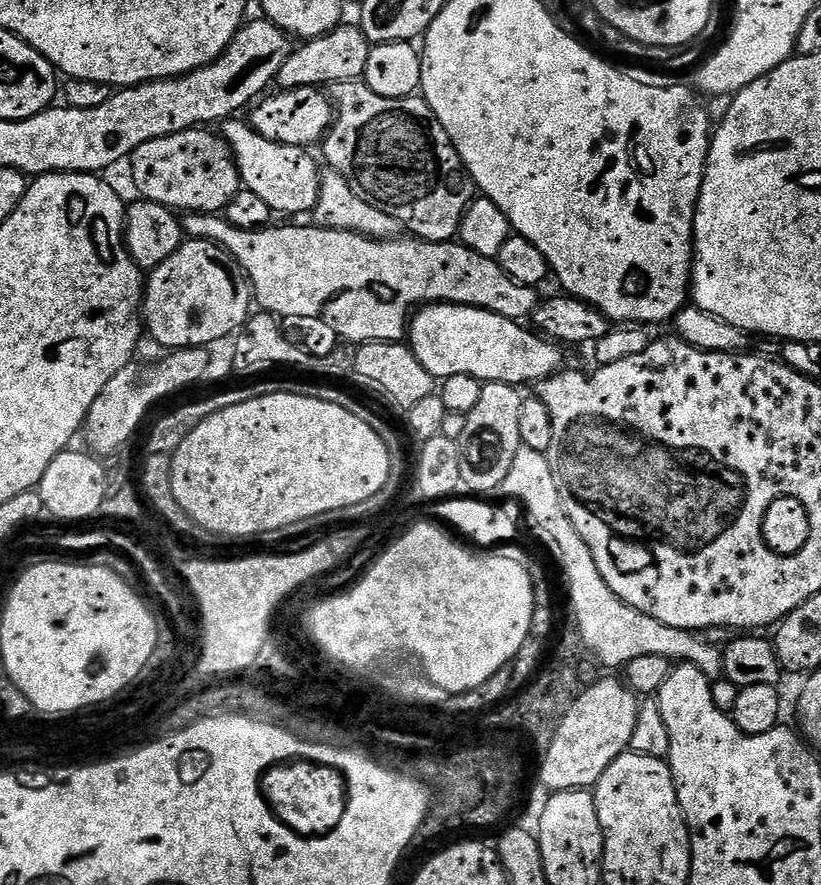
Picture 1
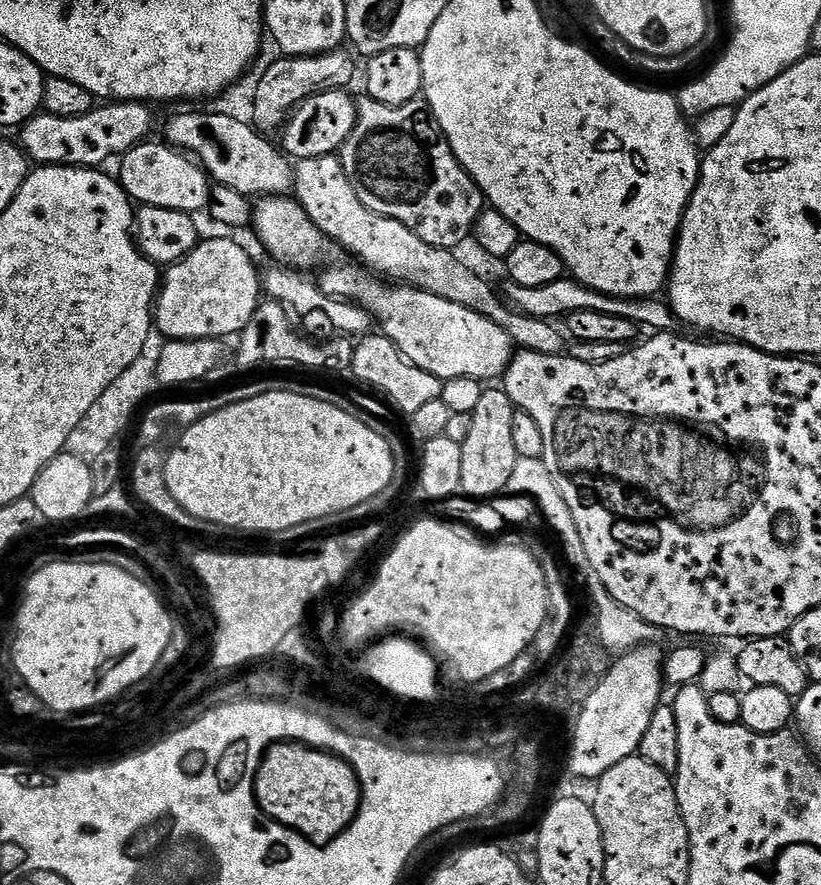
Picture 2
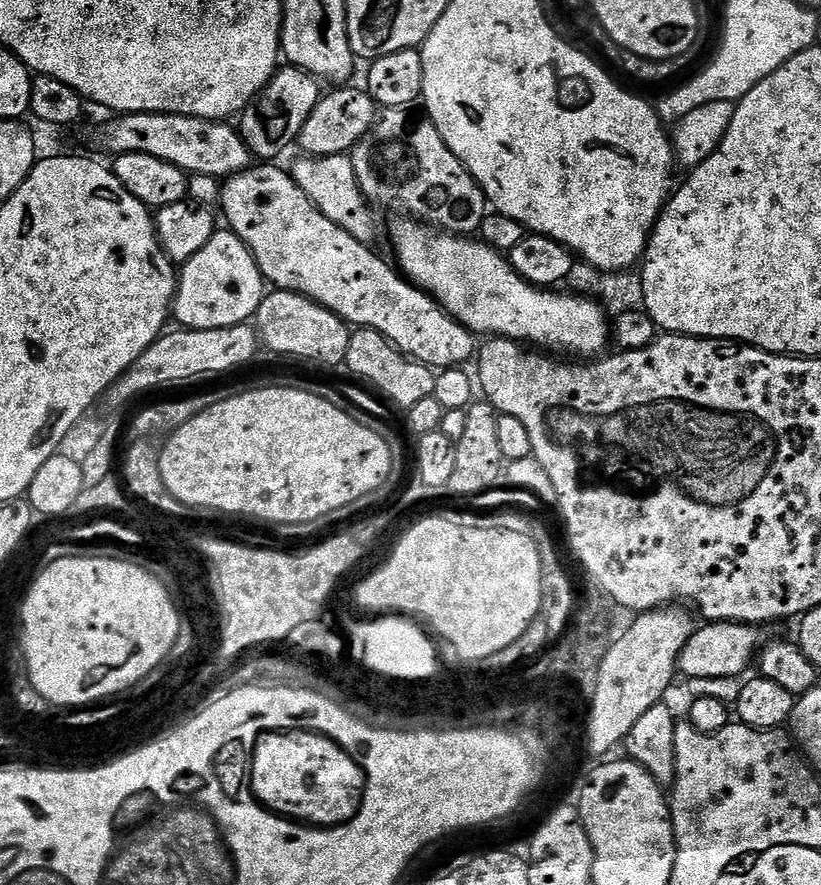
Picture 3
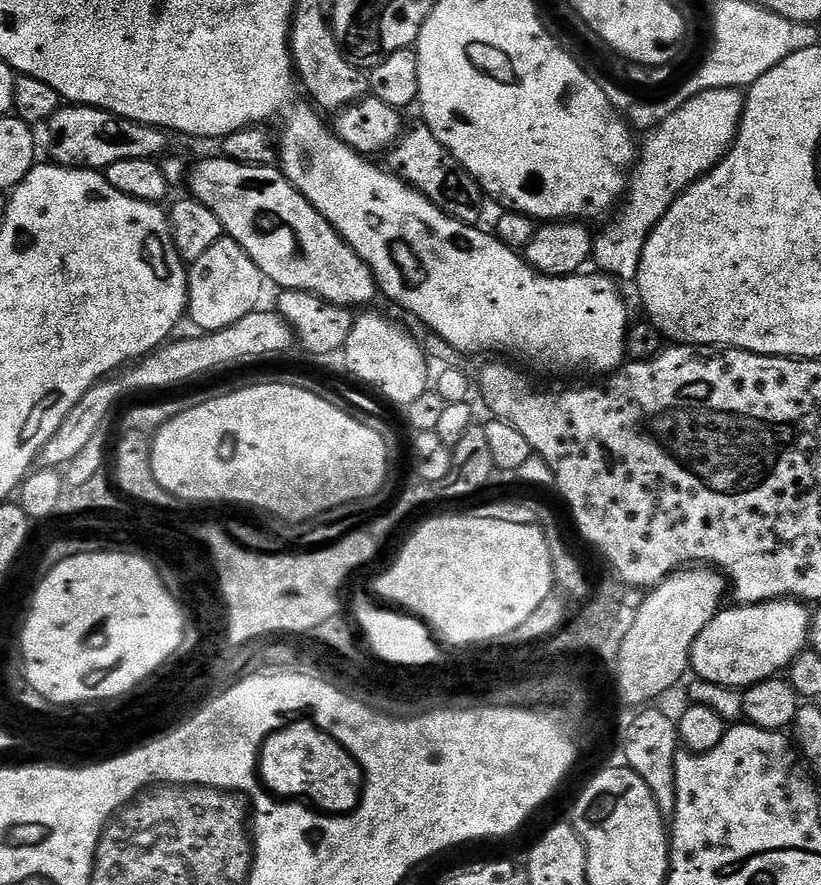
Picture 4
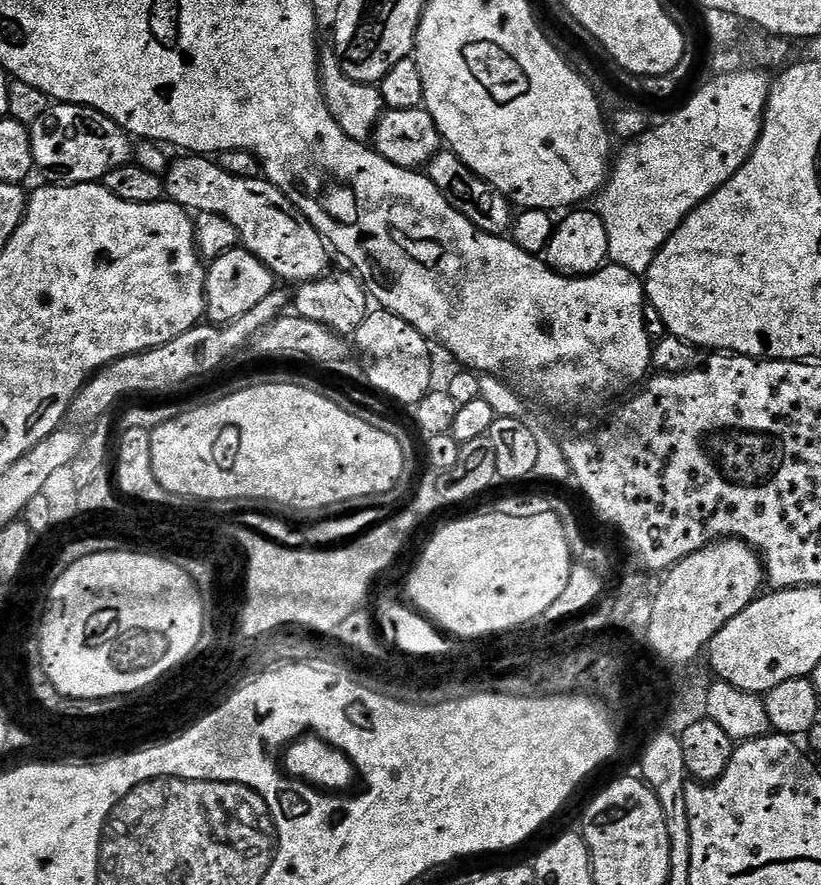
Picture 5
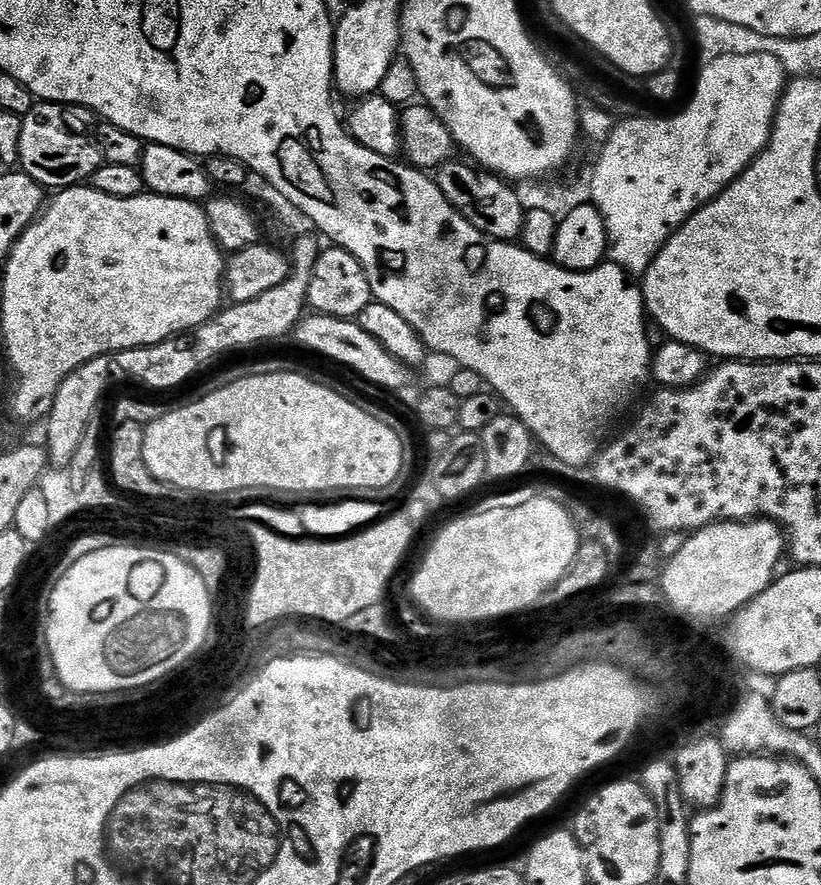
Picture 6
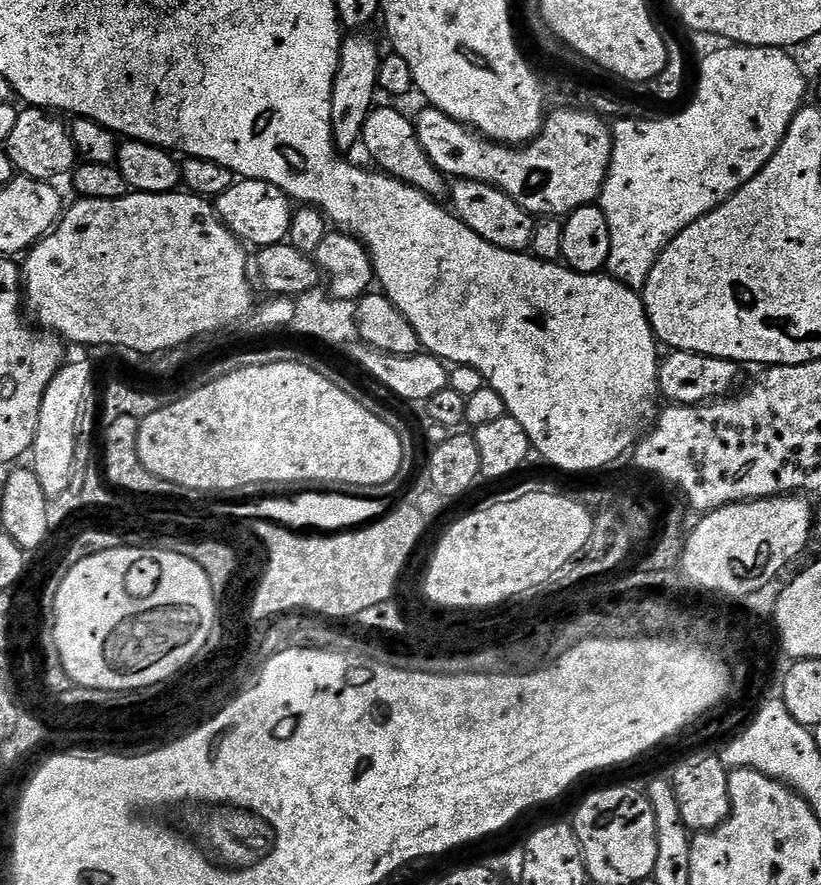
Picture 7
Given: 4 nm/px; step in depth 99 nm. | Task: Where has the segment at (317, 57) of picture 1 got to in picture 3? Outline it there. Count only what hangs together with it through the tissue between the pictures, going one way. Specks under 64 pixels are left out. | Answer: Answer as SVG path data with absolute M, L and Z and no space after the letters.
M284 66L276 71L271 82L248 103L247 108L238 116L240 137L246 142L253 157L260 162L279 161L276 159L291 144L293 147L299 141L302 126L306 124L306 118L310 118L314 106L318 106L321 95L321 81L309 72L303 72L302 69L291 66Z

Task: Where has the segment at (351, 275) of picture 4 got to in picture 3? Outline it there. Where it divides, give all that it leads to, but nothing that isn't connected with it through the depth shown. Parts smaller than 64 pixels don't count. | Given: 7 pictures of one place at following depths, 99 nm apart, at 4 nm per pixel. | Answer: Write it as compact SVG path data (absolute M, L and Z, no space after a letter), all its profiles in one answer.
M264 162L259 166L249 166L242 172L235 172L223 181L219 202L219 207L224 208L224 216L228 219L227 227L251 250L269 285L285 292L309 296L315 304L330 309L335 316L341 316L349 326L374 329L405 356L411 356L419 364L427 364L433 370L467 365L467 360L477 355L478 340L470 329L458 323L423 288L417 288L391 263L388 265L378 253L372 252L376 250L326 218L322 210L296 185L291 175L285 169L283 172L276 167L280 166Z

